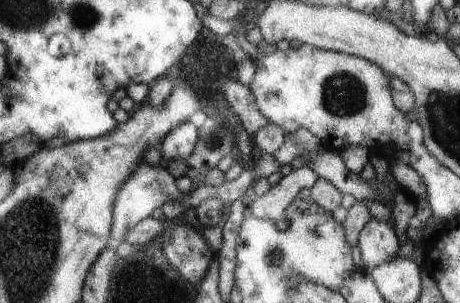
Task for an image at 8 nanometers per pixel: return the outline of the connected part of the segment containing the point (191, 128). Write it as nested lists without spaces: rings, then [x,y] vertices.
[[[180,123],[172,127],[160,144],[160,155],[165,161],[169,159],[183,159],[189,157],[194,150],[198,135],[198,127],[192,123]]]

